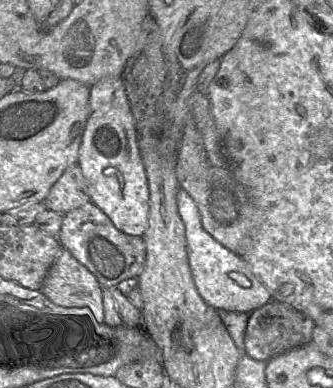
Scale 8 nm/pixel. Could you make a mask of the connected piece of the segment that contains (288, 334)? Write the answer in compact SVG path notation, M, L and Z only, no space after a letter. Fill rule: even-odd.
M271 299L250 313L245 332L245 353L257 361L268 362L291 349L312 341L314 321L294 307Z

